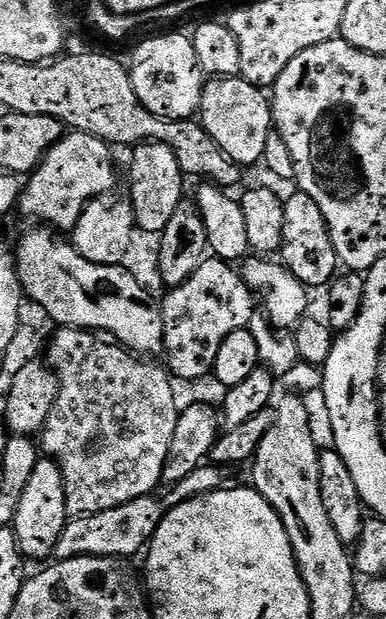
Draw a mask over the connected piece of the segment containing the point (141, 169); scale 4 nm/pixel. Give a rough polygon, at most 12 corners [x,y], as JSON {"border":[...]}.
{"border":[[136,146],[127,197],[140,232],[160,235],[186,196],[171,147]]}

